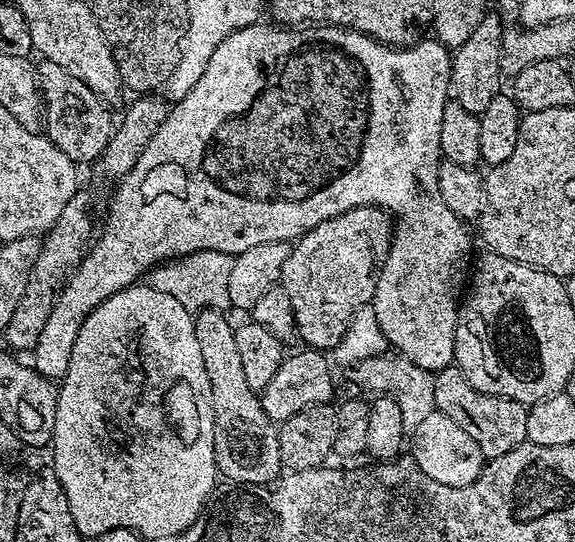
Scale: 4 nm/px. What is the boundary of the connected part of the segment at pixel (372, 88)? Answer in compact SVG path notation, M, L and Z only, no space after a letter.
M256 24L254 26L246 26L241 28L237 32L233 32L225 40L217 46L217 52L213 52L213 60L209 60L209 68L205 68L205 76L201 76L201 80L197 80L197 84L193 88L193 92L189 92L189 96L185 96L180 102L174 103L168 109L165 120L161 124L161 128L157 128L157 132L153 136L153 140L149 140L149 144L145 148L145 152L141 152L141 156L137 160L137 164L133 164L133 168L128 174L123 175L118 179L117 185L119 186L115 190L115 195L111 198L111 203L107 206L107 219L103 222L103 231L98 231L97 237L90 243L89 249L84 253L83 257L79 259L78 266L71 271L66 282L63 283L63 289L59 291L59 298L55 302L53 312L49 312L49 320L45 320L45 328L41 328L41 336L37 340L33 351L33 365L36 370L41 374L48 376L62 376L67 373L67 365L71 359L71 353L73 352L73 344L77 340L79 335L79 329L81 324L86 318L91 315L94 310L99 307L105 300L112 298L118 290L125 290L129 286L136 285L140 281L139 278L148 273L152 268L158 267L160 264L166 264L174 259L182 258L185 254L192 254L198 250L216 250L222 254L230 254L232 256L239 255L245 252L246 249L256 247L257 244L265 244L266 242L285 242L290 243L292 240L298 239L301 234L301 215L295 210L295 206L349 206L351 209L359 206L359 182L367 182L367 198L379 198L379 207L388 211L394 212L394 210L407 210L400 216L399 222L394 223L393 237L391 240L391 251L387 254L387 259L383 265L383 270L379 273L379 279L377 280L377 288L375 289L375 297L373 299L373 305L375 307L375 315L377 316L377 324L381 324L381 332L387 337L388 343L392 347L396 346L400 350L398 352L404 359L407 359L412 364L420 366L421 369L430 370L432 372L438 372L444 370L445 367L452 365L455 360L455 329L459 323L460 307L455 306L455 297L462 295L465 290L465 283L469 278L469 271L473 266L473 254L471 258L471 238L467 235L467 230L464 223L459 219L450 208L440 200L438 193L435 189L439 180L439 163L441 161L441 155L439 152L439 141L441 140L441 116L443 110L447 107L449 101L449 91L452 89L451 85L451 60L453 57L452 51L440 43L438 40L430 40L431 42L422 42L423 40L416 41L414 44L404 46L402 48L396 48L386 45L376 40L376 38L370 38L367 34L362 34L356 30L347 30L343 26L312 26L308 25L306 28L280 28L278 25L270 24L271 26L263 26L264 24Z

